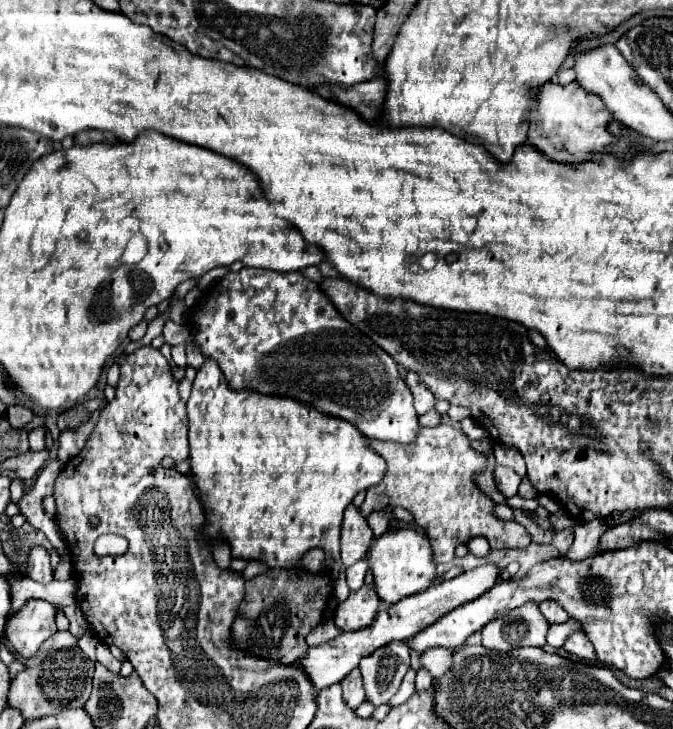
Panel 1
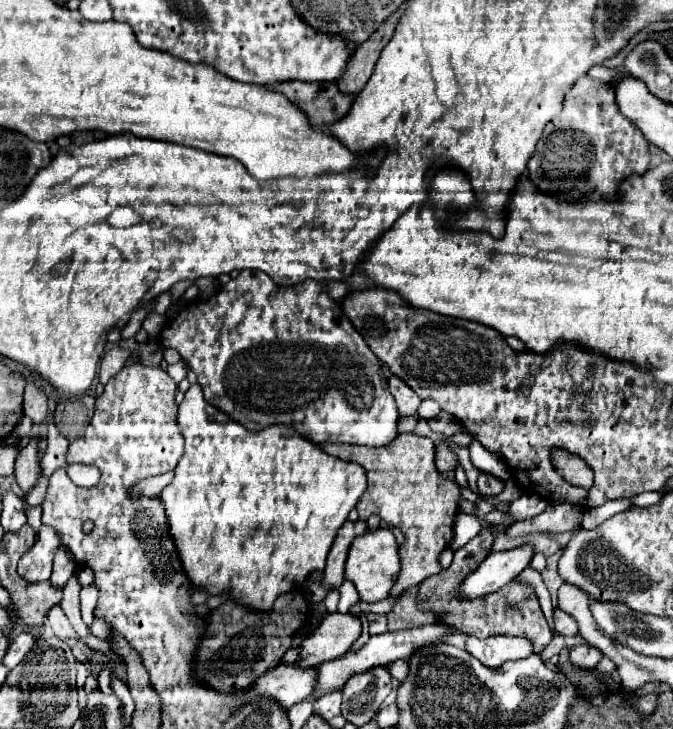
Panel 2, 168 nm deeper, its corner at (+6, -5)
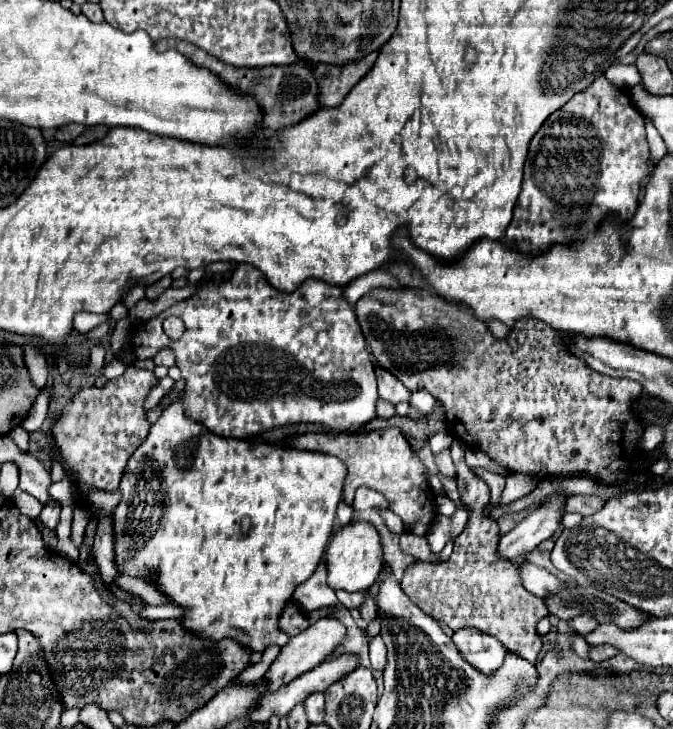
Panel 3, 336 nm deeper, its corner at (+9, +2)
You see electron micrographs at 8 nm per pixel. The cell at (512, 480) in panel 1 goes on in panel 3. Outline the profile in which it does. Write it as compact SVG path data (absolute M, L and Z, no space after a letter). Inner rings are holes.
M452 452L456 464L456 480L462 506L472 510L466 528L454 540L454 552L448 562L430 564L414 560L400 582L404 594L436 622L446 624L452 630L476 628L484 634L496 636L504 648L528 662L536 662L536 656L542 648L540 634L536 632L536 622L548 616L542 598L532 596L520 582L518 564L512 564L498 556L500 532L496 530L494 520L484 520L482 510L490 500L488 486L468 470L464 458L458 458L460 452Z

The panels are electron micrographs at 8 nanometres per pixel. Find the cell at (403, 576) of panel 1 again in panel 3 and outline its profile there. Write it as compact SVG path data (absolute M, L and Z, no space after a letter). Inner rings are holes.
M350 522L346 526L340 526L332 532L330 542L324 550L324 564L328 570L328 586L332 586L334 590L360 592L364 588L370 588L376 582L384 564L380 534L368 522Z

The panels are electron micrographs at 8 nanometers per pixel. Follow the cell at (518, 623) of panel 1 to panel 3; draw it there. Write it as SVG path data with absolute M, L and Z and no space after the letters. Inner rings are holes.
M462 628L456 630L452 636L452 642L460 650L460 656L470 662L472 668L480 670L482 674L494 674L506 656L504 646L500 642L480 630Z

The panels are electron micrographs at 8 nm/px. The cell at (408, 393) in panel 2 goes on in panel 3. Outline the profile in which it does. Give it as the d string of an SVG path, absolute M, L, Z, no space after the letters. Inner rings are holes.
M376 366L376 380L378 380L378 396L398 404L398 402L408 402L410 400L410 392L404 388L404 384L394 378L388 370Z

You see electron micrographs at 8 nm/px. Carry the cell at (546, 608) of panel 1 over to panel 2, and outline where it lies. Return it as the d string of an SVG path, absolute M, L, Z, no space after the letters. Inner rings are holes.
M553 609L553 625L559 635L579 635L575 619L571 615L563 613L561 609Z

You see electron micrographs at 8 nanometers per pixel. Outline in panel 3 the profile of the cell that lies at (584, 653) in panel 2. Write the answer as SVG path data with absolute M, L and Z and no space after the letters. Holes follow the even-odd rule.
M596 646L590 650L590 660L592 662L604 662L604 660L610 660L612 656L616 656L618 650L614 646Z

